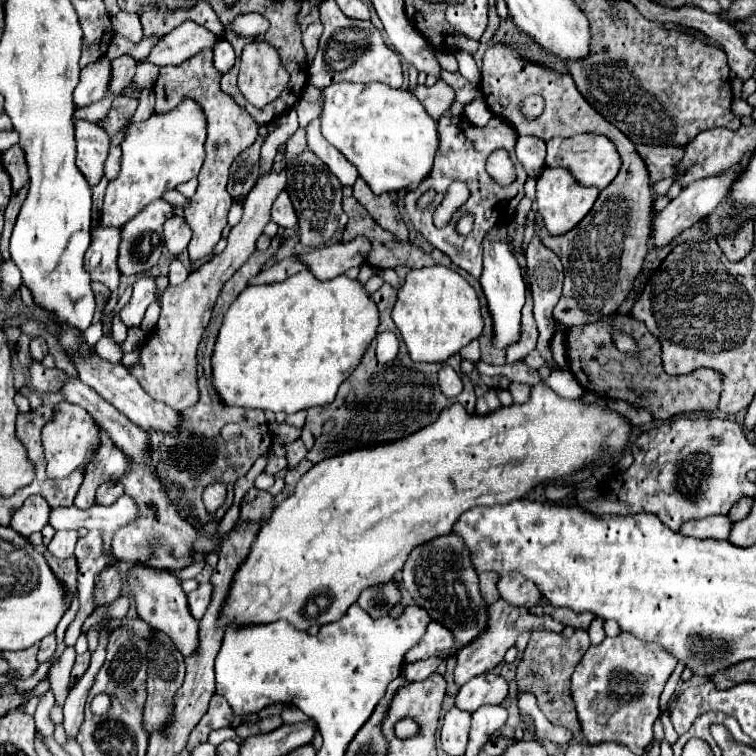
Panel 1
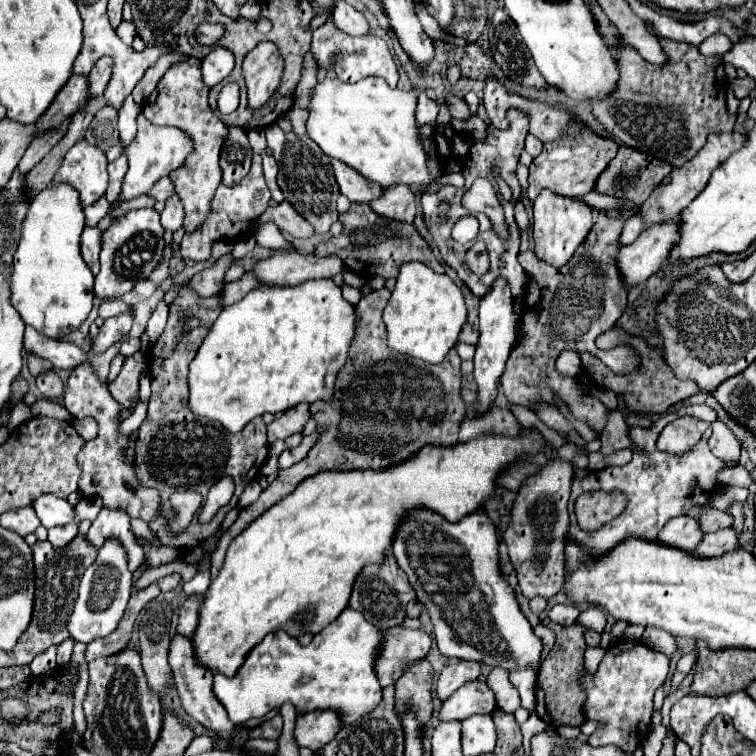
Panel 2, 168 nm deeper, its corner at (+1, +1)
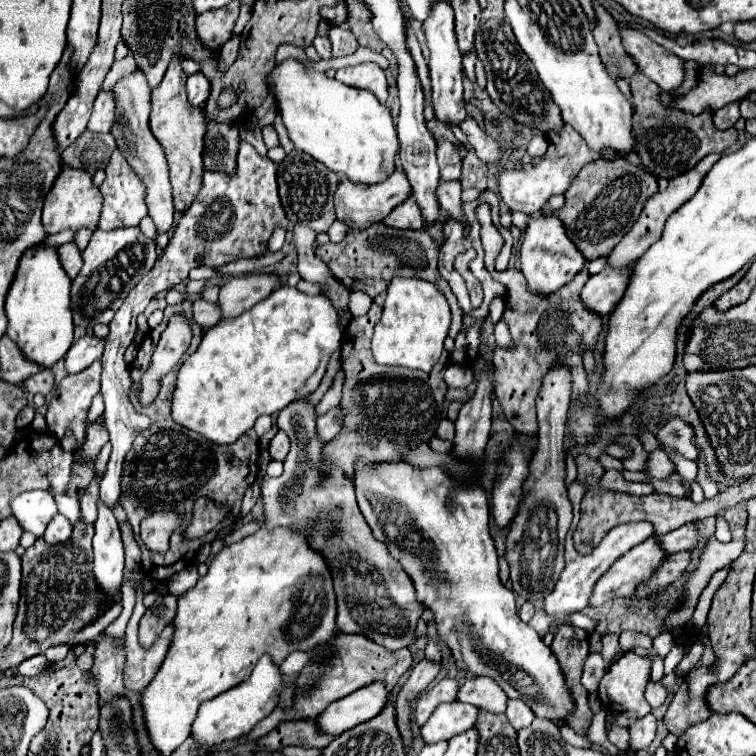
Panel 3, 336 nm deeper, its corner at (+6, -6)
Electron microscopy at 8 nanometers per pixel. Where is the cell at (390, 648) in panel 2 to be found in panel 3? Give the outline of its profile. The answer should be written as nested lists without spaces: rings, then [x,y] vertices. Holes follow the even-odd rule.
[[[337,633],[333,637],[333,647],[335,647],[335,655],[331,659],[331,667],[327,669],[327,673],[319,679],[319,683],[307,693],[307,695],[299,695],[297,701],[293,703],[291,709],[287,711],[281,711],[279,707],[269,715],[265,717],[261,723],[257,723],[257,727],[249,733],[249,739],[259,739],[263,735],[267,735],[273,727],[277,727],[281,721],[285,719],[315,719],[315,715],[319,715],[329,703],[341,699],[341,697],[347,697],[351,693],[355,693],[357,689],[365,687],[365,685],[371,685],[375,681],[381,681],[385,683],[387,691],[391,691],[399,677],[411,669],[413,665],[413,657],[411,657],[411,651],[407,647],[399,649],[399,651],[389,651],[385,649],[383,645],[377,645],[375,641],[367,639],[365,635],[345,635],[345,633]]]

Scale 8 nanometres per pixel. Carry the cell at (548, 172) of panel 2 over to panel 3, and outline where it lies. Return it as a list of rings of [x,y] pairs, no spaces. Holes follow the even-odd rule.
[[[563,123],[563,129],[559,129],[559,131],[549,131],[547,141],[549,141],[549,147],[543,157],[533,159],[529,165],[523,165],[521,169],[511,169],[511,171],[501,173],[499,195],[501,195],[501,201],[511,211],[523,211],[527,215],[539,213],[549,203],[549,199],[553,195],[565,195],[573,177],[579,173],[579,169],[585,163],[591,163],[597,159],[611,161],[615,157],[615,151],[611,151],[611,149],[591,151],[587,147],[587,143],[583,143],[583,137],[567,123]]]

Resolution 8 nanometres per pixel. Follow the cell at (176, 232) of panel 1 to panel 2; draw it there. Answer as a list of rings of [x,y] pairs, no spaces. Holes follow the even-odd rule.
[[[172,194],[164,202],[164,210],[160,214],[160,220],[162,220],[162,226],[166,230],[172,230],[172,232],[176,232],[182,226],[182,222],[184,222],[184,210],[182,210],[182,202],[180,202],[178,194]]]

